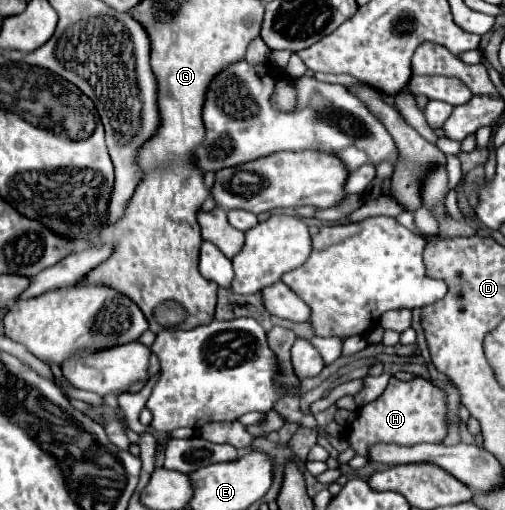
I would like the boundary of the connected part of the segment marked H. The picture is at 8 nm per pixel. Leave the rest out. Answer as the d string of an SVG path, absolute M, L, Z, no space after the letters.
M391 377L383 395L357 409L357 417L349 425L349 447L367 457L367 451L375 443L395 443L413 447L419 443L443 443L447 437L447 393L427 379L399 381Z

